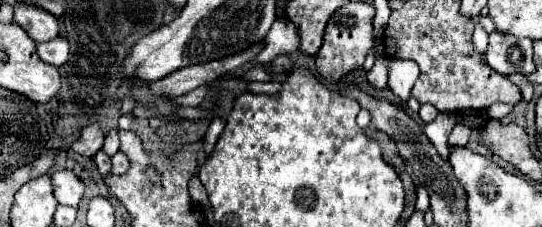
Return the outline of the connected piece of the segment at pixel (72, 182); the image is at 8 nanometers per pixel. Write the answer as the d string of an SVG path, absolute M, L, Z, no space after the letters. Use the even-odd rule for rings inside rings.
M63 169L63 171L51 173L51 183L53 183L55 199L59 201L59 205L71 205L71 207L79 205L83 197L83 185L73 171Z

